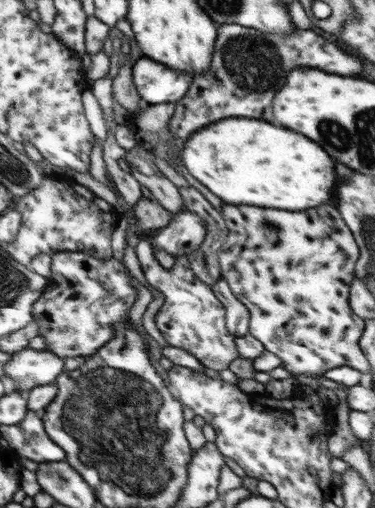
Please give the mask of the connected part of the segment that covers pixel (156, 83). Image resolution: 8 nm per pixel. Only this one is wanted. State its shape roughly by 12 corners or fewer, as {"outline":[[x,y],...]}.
{"outline":[[145,56],[136,63],[141,97],[178,102],[195,78]]}

